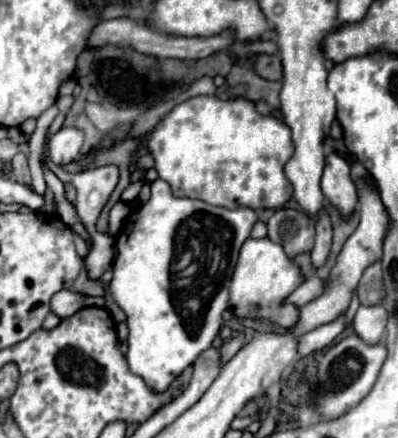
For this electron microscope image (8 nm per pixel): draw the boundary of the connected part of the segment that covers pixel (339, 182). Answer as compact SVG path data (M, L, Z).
M330 154L326 158L326 168L322 176L322 192L328 198L328 202L340 212L340 216L344 220L350 220L358 202L358 194L350 178L350 166L338 154Z

